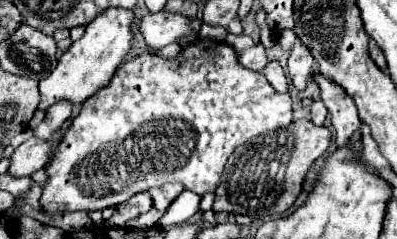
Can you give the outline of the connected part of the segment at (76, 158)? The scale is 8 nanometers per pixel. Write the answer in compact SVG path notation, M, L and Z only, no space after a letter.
M197 38L173 60L149 54L135 56L119 66L111 86L99 90L95 98L81 106L53 162L45 166L49 180L43 188L41 204L47 214L105 210L169 182L181 182L187 190L205 194L215 190L225 162L237 146L263 132L289 126L291 118L291 96L277 92L263 74L239 66L237 52L225 42Z

